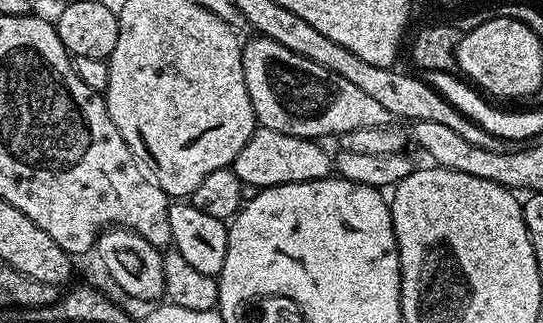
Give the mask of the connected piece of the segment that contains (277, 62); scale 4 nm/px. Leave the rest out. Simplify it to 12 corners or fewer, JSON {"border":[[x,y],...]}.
{"border":[[245,40],[254,118],[326,141],[391,122],[380,101],[280,41]]}

